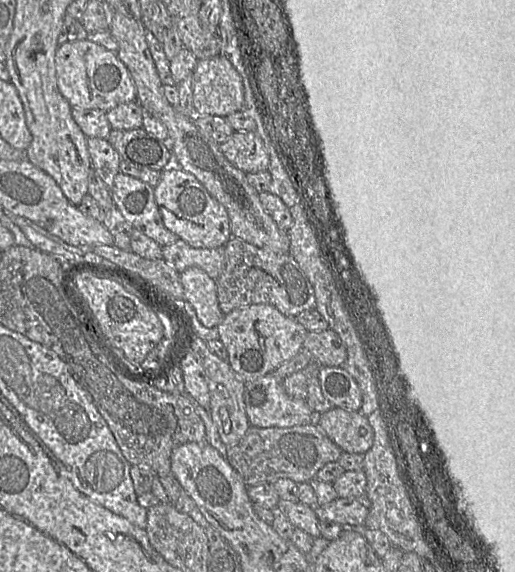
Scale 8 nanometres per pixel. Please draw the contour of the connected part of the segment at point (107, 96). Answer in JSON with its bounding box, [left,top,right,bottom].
[55,39,136,112]

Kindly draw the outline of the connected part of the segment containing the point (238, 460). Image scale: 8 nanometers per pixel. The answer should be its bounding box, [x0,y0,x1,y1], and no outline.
[226,423,342,486]

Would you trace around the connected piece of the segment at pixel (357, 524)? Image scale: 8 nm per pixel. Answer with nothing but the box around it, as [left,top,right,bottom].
[316,495,371,528]

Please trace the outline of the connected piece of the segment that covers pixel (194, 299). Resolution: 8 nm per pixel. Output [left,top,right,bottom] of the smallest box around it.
[180,267,225,328]

